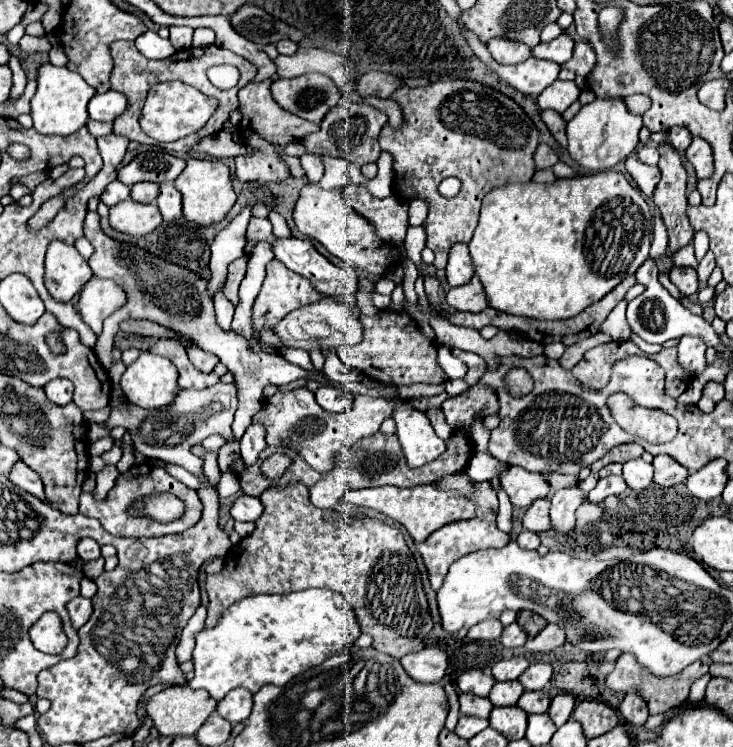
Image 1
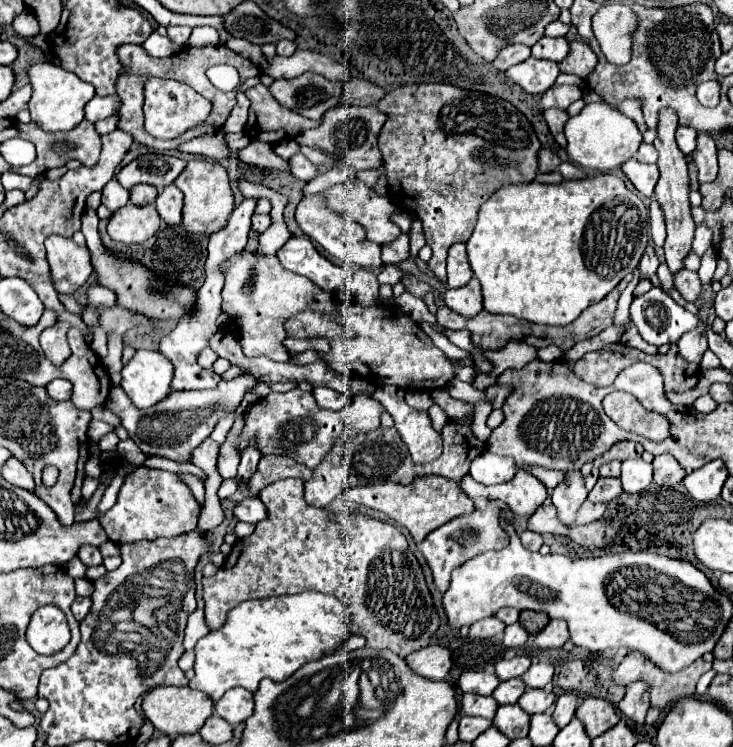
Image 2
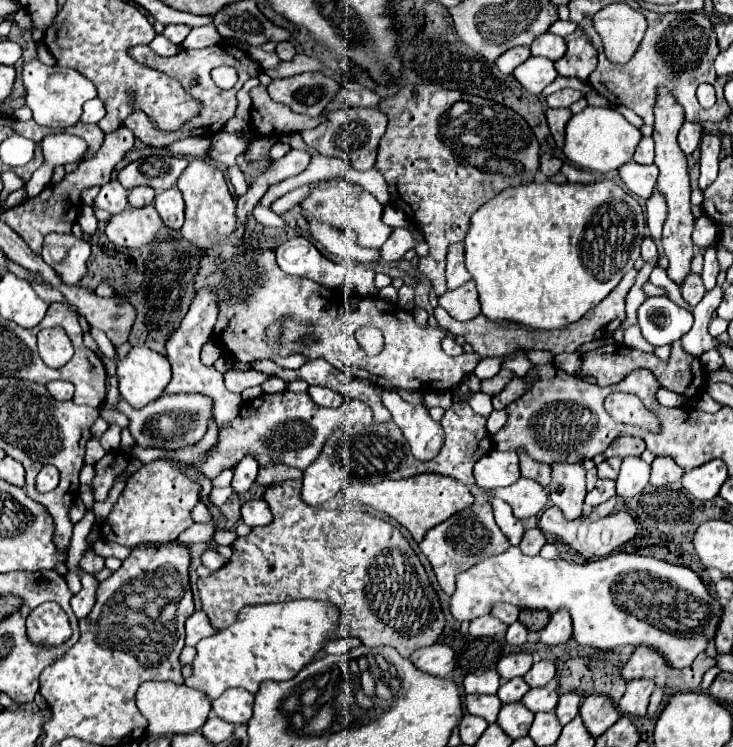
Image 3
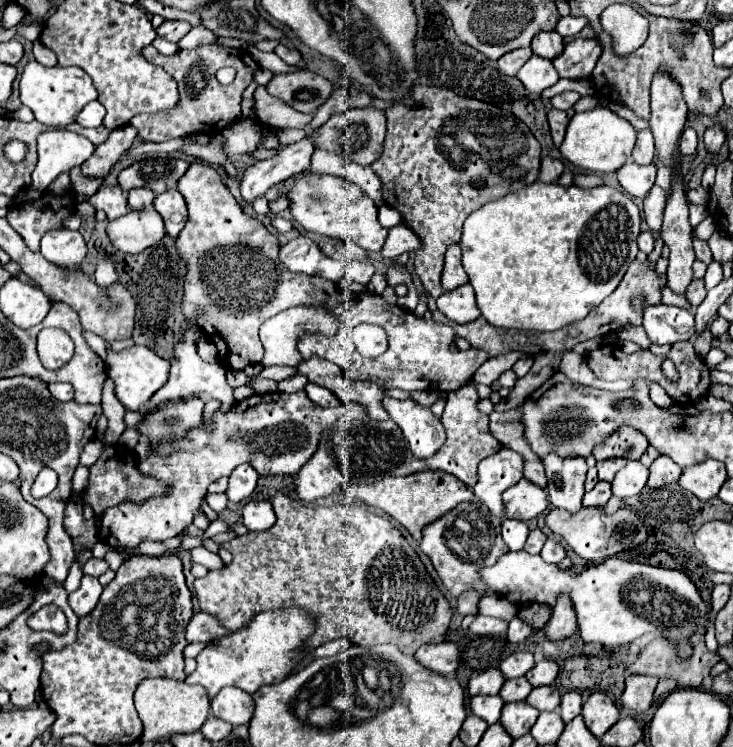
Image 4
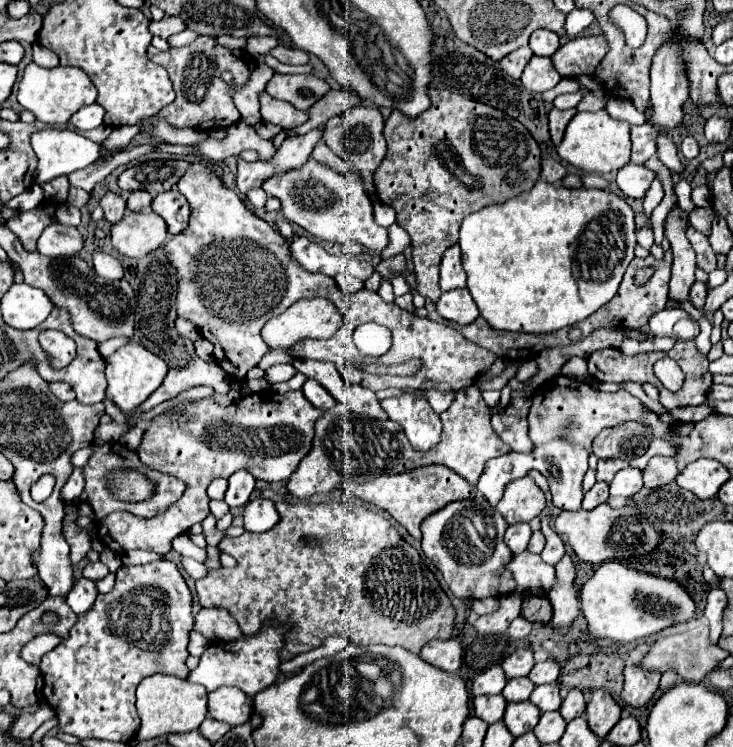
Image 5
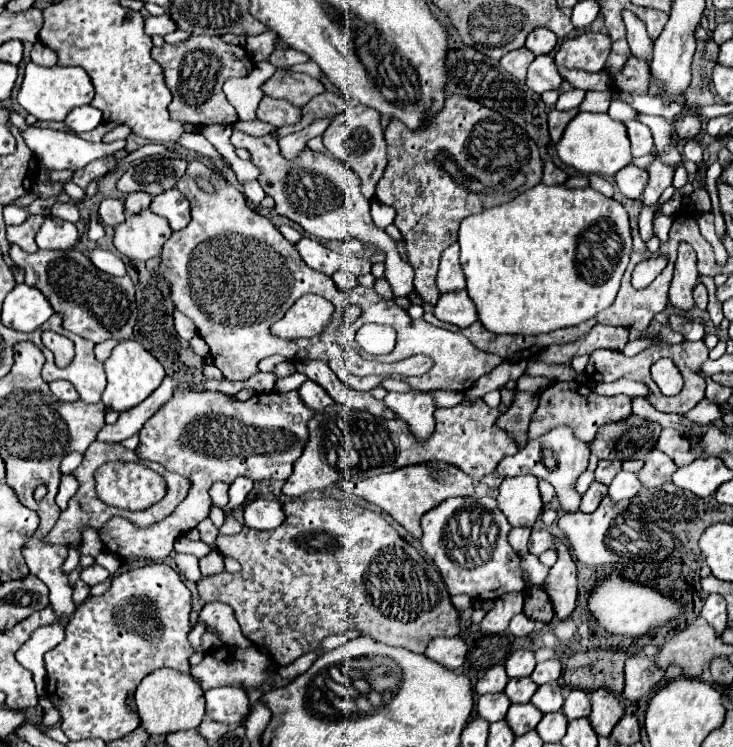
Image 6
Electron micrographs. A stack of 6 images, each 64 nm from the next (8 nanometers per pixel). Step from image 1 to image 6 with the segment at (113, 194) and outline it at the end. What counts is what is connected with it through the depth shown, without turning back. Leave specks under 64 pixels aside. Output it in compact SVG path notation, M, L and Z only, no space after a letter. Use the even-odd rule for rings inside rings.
M106 198L100 204L100 218L104 224L108 226L116 226L120 222L124 222L124 200L122 198Z

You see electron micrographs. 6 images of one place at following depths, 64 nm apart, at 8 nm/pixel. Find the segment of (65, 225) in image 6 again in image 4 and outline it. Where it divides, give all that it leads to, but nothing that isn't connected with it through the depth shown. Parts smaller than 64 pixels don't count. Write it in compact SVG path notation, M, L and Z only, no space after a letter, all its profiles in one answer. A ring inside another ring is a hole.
M52 230L46 232L42 238L42 246L40 246L40 254L66 270L78 270L82 260L88 254L88 246L82 238L80 232L72 232L72 230Z

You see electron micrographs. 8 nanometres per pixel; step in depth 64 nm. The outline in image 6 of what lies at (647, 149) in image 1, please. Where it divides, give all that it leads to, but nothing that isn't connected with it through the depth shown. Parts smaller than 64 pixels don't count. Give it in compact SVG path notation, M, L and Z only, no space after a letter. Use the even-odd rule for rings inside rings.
M630 120L626 122L628 128L628 138L632 142L632 158L640 158L646 154L652 154L654 150L654 140L652 140L652 132L646 124Z

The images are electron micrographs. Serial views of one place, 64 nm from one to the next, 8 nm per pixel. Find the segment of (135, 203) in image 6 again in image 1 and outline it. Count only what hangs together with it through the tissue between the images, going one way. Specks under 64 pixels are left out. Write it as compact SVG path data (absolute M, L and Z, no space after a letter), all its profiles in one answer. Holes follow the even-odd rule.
M140 182L132 186L132 200L136 202L156 202L160 186L156 182Z

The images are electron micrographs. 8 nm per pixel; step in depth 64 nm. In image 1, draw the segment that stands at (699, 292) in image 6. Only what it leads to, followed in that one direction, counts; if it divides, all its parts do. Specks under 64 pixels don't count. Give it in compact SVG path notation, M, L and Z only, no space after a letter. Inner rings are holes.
M672 266L670 270L670 280L676 284L676 288L684 294L690 296L698 290L698 278L696 278L696 270L694 268L680 268L680 266Z

